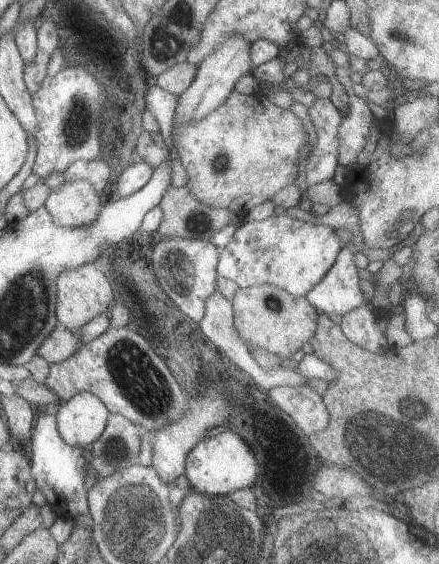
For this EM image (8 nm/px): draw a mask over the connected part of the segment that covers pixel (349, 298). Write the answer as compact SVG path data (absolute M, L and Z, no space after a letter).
M347 242L325 278L305 295L320 314L343 316L366 303L359 284L358 267L354 264L357 252L354 244Z

